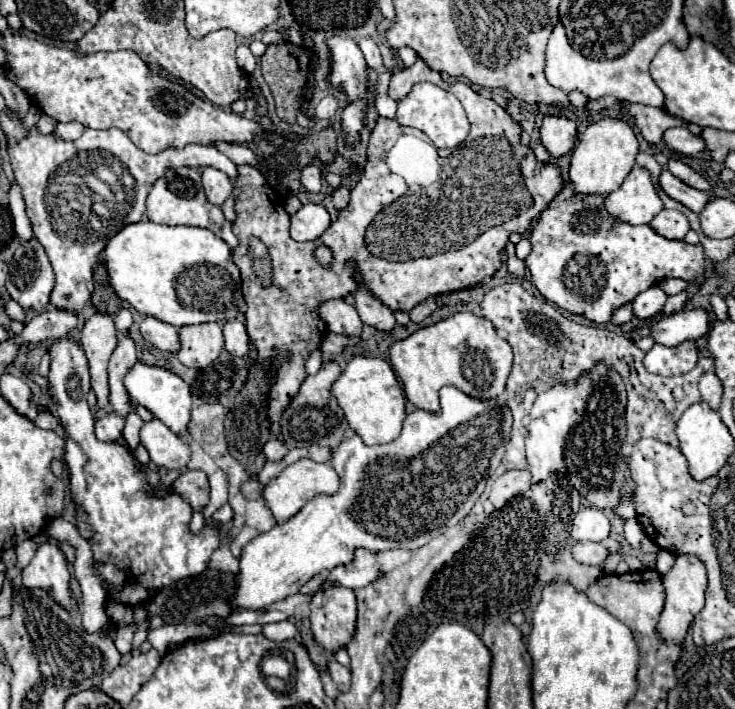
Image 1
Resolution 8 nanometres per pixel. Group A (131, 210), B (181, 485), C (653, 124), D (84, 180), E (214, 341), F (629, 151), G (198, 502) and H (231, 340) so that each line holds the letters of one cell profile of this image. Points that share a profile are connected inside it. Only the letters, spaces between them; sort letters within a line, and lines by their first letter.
A D
B G
C
E
F
H

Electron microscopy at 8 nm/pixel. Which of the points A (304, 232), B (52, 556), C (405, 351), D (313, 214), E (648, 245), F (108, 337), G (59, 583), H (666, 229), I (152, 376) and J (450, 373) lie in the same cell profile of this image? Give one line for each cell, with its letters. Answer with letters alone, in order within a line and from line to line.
A D
B G
C J
E
F
H
I

